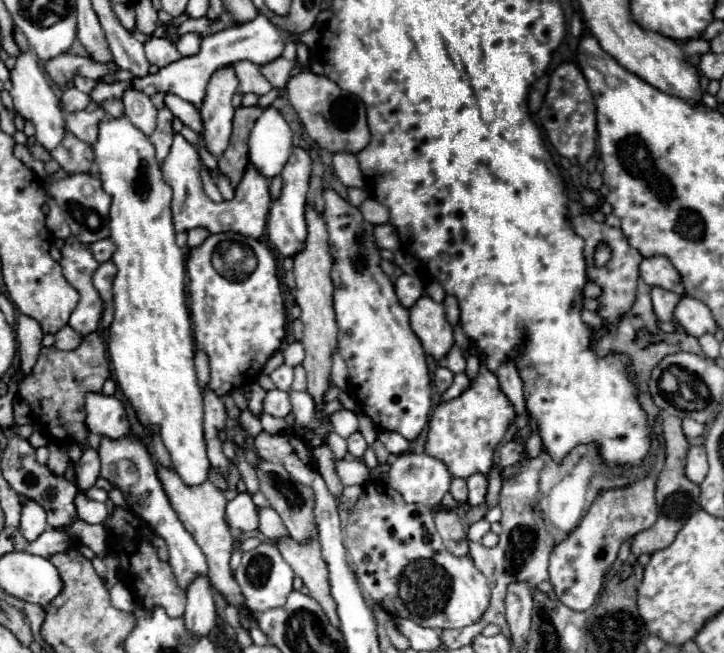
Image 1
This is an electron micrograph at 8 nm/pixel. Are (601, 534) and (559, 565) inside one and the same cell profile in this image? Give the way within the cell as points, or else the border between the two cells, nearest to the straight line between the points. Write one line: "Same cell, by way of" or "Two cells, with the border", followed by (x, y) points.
Same cell, by way of (572, 539), (562, 558)

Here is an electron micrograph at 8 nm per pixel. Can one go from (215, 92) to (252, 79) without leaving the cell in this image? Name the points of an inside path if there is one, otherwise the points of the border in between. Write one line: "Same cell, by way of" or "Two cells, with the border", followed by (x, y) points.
Two cells, with the border (229, 66), (234, 69), (234, 72), (236, 73), (236, 78), (238, 78), (238, 96)

